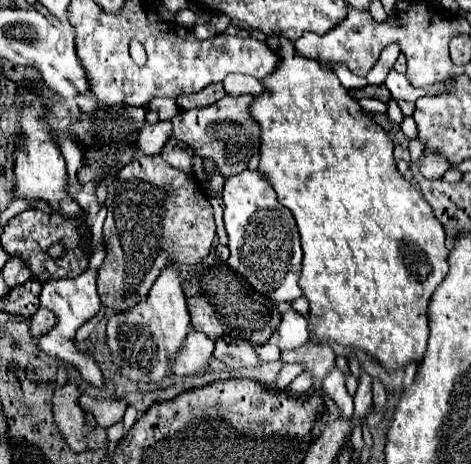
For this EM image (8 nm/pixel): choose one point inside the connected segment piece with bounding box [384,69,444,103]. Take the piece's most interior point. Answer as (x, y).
(397, 84)

